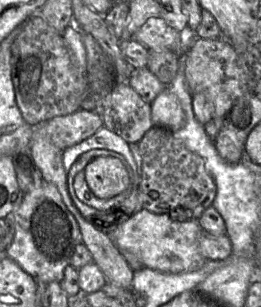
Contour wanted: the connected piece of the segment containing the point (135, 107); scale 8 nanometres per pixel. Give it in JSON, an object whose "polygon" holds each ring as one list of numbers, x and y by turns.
{"polygon":[[119,81,101,108,104,126,129,144,139,144,153,127,151,103,145,101,128,81]]}

